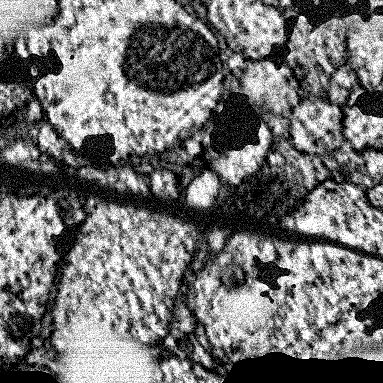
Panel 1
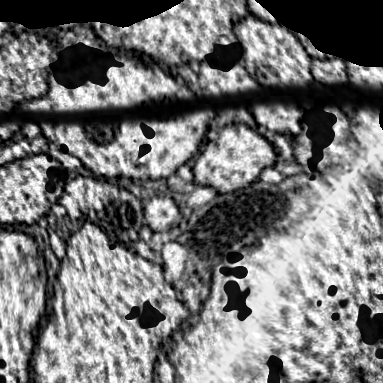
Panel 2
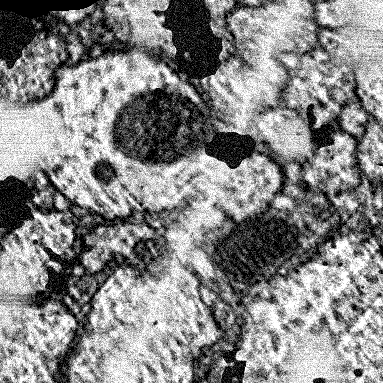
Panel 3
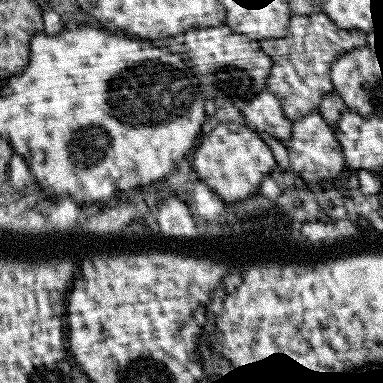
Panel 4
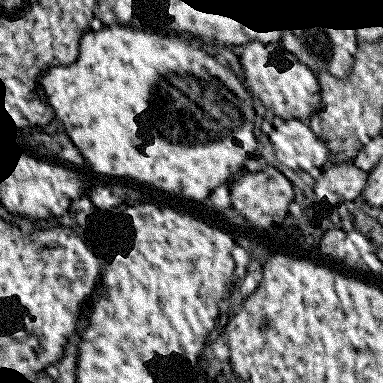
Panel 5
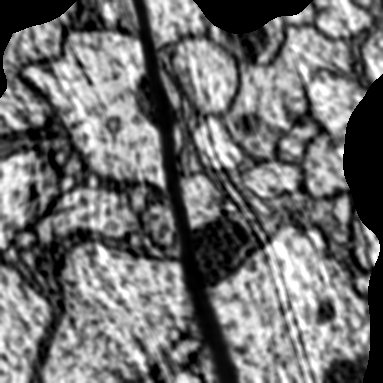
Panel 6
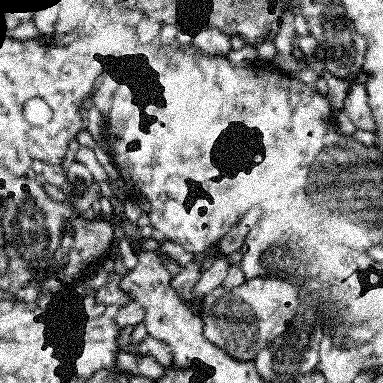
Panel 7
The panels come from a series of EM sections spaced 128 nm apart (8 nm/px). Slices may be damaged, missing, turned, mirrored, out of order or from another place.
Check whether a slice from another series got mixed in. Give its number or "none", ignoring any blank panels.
7

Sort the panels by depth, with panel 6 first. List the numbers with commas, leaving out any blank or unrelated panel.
6, 5, 1, 3, 2, 4

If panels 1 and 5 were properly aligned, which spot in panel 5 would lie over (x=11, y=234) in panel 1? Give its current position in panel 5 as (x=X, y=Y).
(x=37, y=266)

